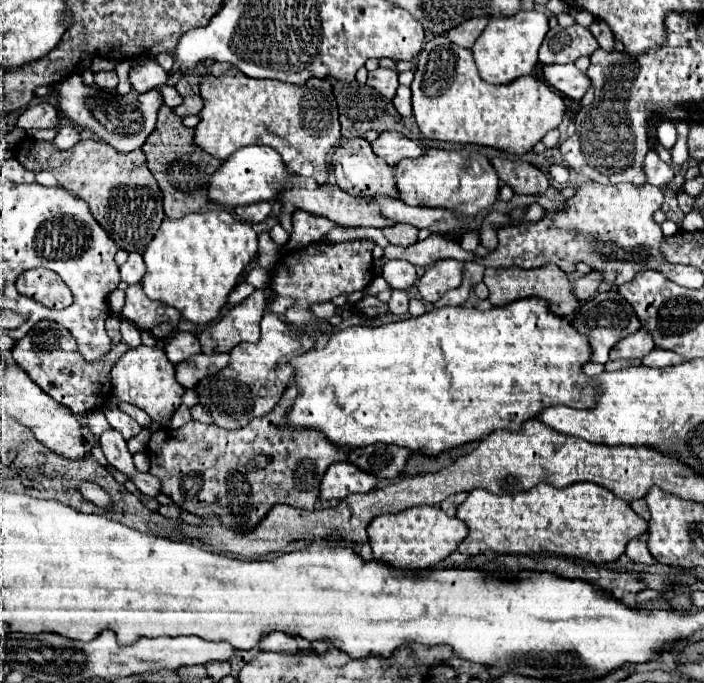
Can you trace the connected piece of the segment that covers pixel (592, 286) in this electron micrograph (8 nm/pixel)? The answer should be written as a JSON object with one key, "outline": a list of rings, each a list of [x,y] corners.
{"outline":[[[591,272],[587,276],[573,280],[573,294],[577,300],[589,300],[595,294],[595,290],[599,288],[599,284],[601,284],[601,274]]]}

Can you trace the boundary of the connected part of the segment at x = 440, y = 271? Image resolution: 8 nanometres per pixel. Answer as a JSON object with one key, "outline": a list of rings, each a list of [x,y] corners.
{"outline":[[[447,258],[437,260],[433,266],[425,270],[425,274],[417,284],[421,300],[437,302],[445,292],[457,288],[461,284],[461,272],[463,272],[461,262],[447,260]]]}

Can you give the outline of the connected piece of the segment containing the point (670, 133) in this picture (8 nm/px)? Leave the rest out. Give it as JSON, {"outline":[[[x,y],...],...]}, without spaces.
{"outline":[[[659,122],[659,126],[657,126],[657,138],[659,138],[659,142],[667,148],[667,150],[671,150],[673,146],[675,146],[675,140],[677,140],[677,132],[675,132],[675,126],[673,126],[673,122]]]}

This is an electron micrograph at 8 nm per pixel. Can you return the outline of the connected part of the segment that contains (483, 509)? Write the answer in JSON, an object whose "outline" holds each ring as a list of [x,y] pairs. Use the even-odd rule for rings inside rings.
{"outline":[[[577,482],[567,488],[539,484],[529,492],[519,492],[515,496],[495,496],[487,490],[473,490],[469,492],[467,500],[457,506],[457,518],[463,520],[469,528],[467,538],[459,544],[461,554],[477,556],[487,550],[497,554],[557,554],[593,564],[619,560],[619,556],[625,552],[625,544],[647,530],[647,522],[635,514],[625,500],[613,496],[613,492],[593,482]]]}

